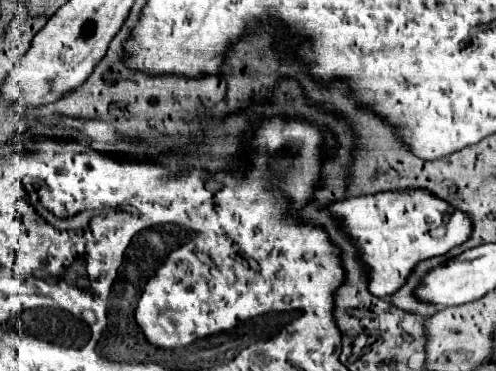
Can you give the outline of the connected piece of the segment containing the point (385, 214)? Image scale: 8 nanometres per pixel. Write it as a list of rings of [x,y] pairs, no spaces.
[[[424,188],[356,196],[330,206],[330,210],[344,222],[346,232],[352,236],[362,252],[364,262],[372,270],[368,290],[382,298],[398,292],[420,262],[448,254],[452,248],[464,244],[466,238],[470,238],[470,230],[474,226],[470,214],[450,208],[454,208],[450,202],[432,192],[426,192]]]

